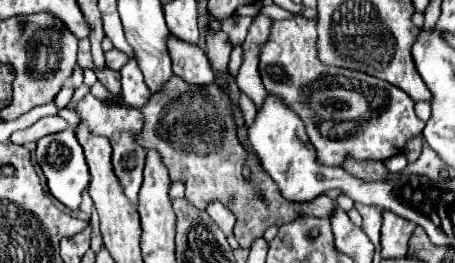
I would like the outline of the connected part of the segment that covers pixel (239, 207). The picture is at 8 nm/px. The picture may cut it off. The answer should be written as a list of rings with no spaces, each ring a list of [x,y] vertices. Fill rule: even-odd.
[[[173,79],[173,81],[169,81],[169,89],[165,89],[165,93],[157,93],[157,97],[149,97],[149,101],[139,109],[141,113],[143,113],[143,119],[145,119],[145,125],[143,125],[143,129],[135,135],[135,141],[139,143],[139,145],[143,145],[145,149],[149,149],[149,147],[153,147],[153,149],[157,149],[159,153],[161,153],[161,157],[163,157],[163,163],[165,163],[165,167],[169,169],[169,175],[171,175],[171,181],[181,181],[183,185],[185,185],[185,199],[187,201],[191,201],[193,205],[197,205],[197,207],[201,207],[201,209],[207,209],[207,205],[211,203],[211,201],[219,201],[219,203],[223,203],[229,211],[233,211],[233,215],[237,217],[237,223],[235,223],[235,237],[237,237],[237,241],[253,241],[253,239],[257,239],[257,237],[261,237],[263,233],[265,233],[265,229],[269,229],[269,227],[281,227],[281,225],[285,225],[285,223],[291,223],[295,217],[297,217],[297,213],[305,213],[305,215],[313,215],[313,217],[331,217],[333,215],[333,211],[335,211],[335,201],[331,199],[331,197],[327,197],[327,195],[319,195],[319,197],[315,197],[313,201],[307,201],[307,203],[293,203],[293,201],[287,201],[287,199],[283,199],[281,197],[281,193],[279,193],[279,189],[277,189],[277,185],[273,183],[273,179],[261,169],[261,165],[259,163],[249,163],[249,161],[253,161],[253,155],[249,155],[249,153],[245,153],[245,149],[241,147],[241,143],[239,143],[239,139],[237,139],[237,131],[235,131],[235,125],[233,125],[233,117],[229,117],[229,113],[225,113],[225,105],[221,105],[221,93],[217,93],[217,85],[209,85],[209,87],[205,87],[205,89],[201,89],[201,87],[195,87],[195,85],[185,85],[183,81],[177,81],[177,79]],[[245,163],[249,163],[249,167],[251,167],[251,171],[253,171],[253,175],[251,175],[251,185],[249,183],[245,183],[245,179],[243,179],[243,175],[241,175],[241,169],[243,169],[243,165]],[[257,193],[261,193],[263,197],[265,197],[265,201],[269,201],[269,205],[265,207],[265,205],[261,205],[261,201],[257,201]]]

